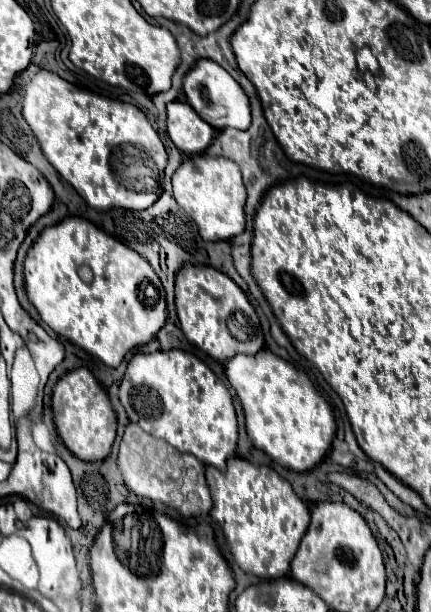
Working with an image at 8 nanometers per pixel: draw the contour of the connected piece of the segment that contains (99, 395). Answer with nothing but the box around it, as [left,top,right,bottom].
[51,367,117,461]

